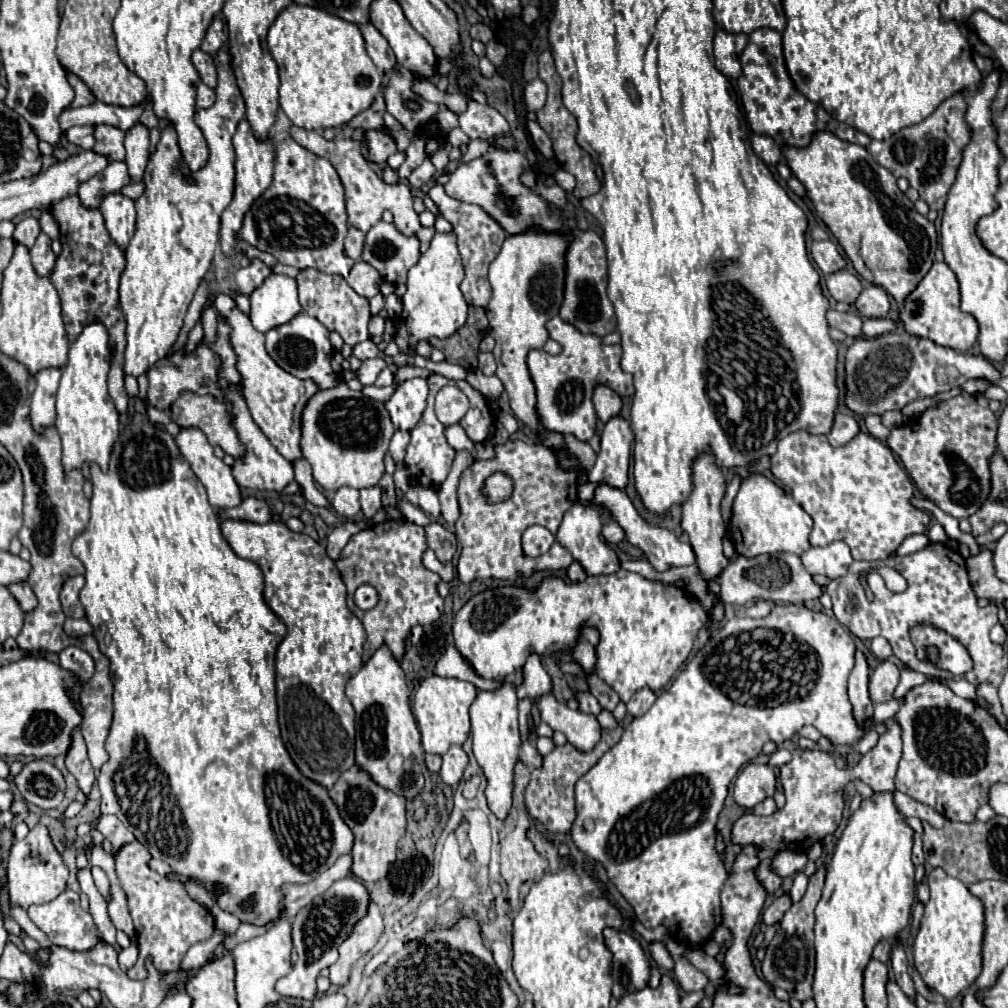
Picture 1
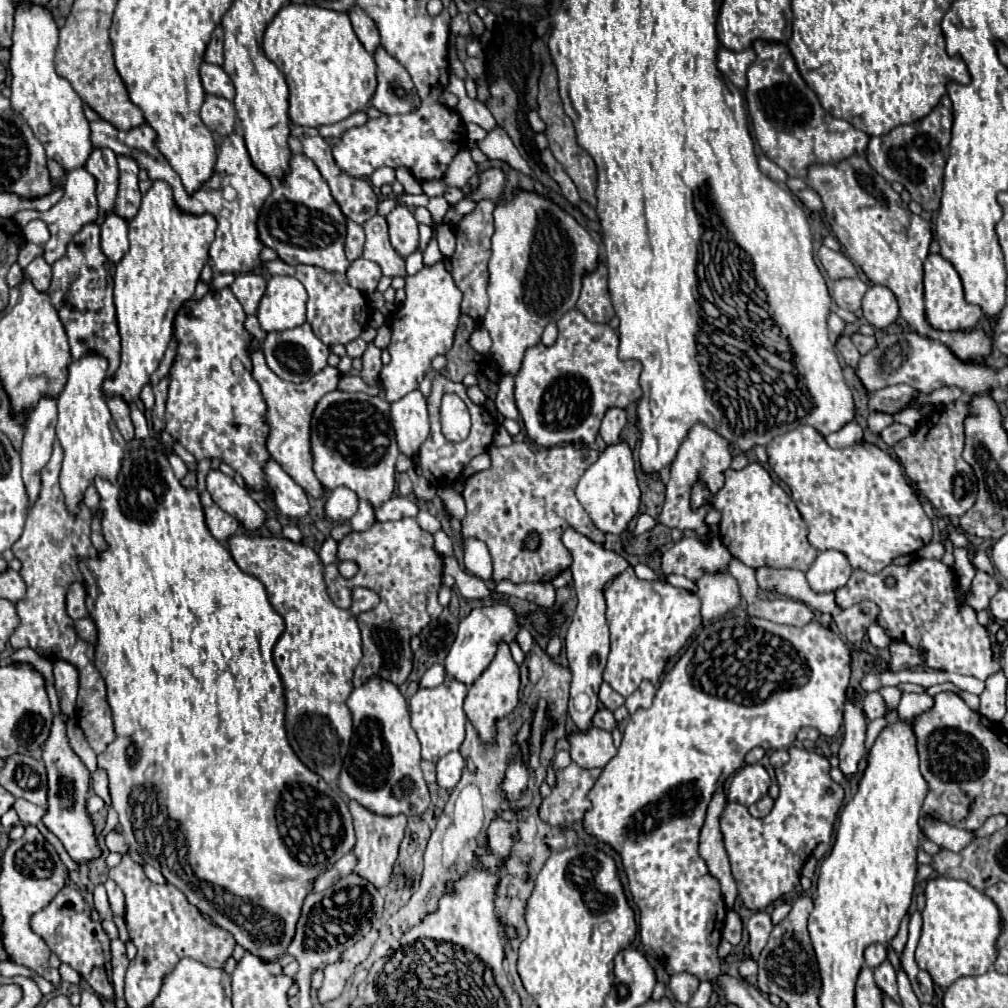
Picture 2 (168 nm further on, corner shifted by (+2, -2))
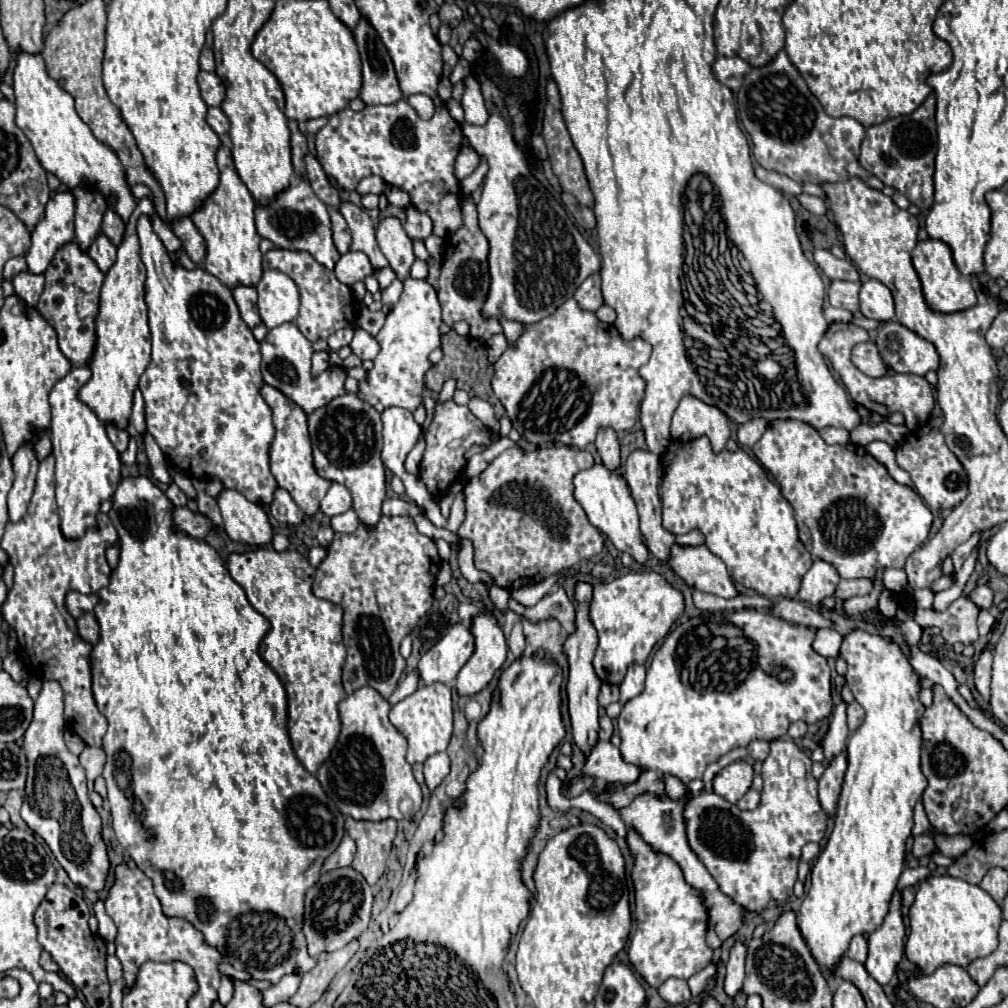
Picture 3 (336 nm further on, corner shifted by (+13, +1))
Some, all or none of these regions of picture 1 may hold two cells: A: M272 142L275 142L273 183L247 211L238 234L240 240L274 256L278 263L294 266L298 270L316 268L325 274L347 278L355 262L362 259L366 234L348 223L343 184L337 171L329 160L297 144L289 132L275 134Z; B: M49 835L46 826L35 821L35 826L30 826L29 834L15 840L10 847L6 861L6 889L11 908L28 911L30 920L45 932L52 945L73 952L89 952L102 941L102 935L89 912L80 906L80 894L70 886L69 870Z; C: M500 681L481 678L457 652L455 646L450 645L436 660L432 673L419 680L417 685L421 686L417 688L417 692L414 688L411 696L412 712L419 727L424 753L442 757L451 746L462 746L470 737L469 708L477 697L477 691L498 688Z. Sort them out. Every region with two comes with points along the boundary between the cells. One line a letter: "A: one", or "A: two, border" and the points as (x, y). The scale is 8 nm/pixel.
A: two, border (349, 226), (343, 241), (343, 249), (344, 253), (355, 261)
B: two, border (69, 886), (49, 901), (41, 904), (32, 904), (28, 910)
C: two, border (431, 674), (468, 680), (478, 689)

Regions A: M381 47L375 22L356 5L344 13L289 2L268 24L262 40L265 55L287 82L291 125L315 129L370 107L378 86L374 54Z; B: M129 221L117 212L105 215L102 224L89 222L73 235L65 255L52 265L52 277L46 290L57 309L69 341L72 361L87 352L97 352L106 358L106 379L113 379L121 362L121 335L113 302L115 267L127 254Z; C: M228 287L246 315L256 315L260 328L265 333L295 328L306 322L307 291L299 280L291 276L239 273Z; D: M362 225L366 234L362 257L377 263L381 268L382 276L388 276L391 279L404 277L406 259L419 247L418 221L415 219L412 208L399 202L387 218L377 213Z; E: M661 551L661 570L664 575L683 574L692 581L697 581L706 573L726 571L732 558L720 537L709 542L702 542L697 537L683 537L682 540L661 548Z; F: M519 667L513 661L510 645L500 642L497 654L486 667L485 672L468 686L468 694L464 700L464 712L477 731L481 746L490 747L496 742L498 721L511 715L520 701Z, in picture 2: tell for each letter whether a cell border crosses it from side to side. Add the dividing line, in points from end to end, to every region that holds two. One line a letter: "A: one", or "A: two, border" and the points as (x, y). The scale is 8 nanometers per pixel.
A: two, border (348, 13), (351, 27), (358, 41), (373, 55)
B: two, border (100, 225), (100, 249), (106, 257), (116, 264)
C: two, border (267, 276), (266, 286), (258, 301), (256, 314)
D: two, border (387, 218), (390, 244), (405, 259)
E: one
F: one

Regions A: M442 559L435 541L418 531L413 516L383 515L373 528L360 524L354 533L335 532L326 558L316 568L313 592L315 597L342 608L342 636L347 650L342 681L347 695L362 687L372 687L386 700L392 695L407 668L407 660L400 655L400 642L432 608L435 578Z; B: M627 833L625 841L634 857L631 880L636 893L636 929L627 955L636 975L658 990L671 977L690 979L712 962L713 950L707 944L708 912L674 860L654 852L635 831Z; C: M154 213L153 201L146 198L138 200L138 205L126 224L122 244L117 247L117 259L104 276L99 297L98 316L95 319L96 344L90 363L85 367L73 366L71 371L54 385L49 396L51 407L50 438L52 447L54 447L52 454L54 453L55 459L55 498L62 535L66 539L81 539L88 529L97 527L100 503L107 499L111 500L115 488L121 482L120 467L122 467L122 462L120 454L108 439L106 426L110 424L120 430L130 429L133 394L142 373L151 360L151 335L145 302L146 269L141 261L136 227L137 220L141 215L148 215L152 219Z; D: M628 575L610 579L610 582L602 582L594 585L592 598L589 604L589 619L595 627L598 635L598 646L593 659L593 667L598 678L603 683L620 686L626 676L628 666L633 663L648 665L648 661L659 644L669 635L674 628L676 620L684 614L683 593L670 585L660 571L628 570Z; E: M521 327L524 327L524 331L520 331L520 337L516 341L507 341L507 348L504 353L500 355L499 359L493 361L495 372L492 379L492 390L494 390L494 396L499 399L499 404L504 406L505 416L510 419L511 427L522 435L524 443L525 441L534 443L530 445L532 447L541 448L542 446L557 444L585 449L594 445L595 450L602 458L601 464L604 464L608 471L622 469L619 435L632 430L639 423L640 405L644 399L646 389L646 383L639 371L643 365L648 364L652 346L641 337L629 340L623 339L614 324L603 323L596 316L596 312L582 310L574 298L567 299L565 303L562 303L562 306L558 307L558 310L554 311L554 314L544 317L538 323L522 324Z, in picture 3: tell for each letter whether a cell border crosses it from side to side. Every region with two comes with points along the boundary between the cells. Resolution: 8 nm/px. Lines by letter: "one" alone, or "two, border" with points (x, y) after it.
A: one
B: one
C: two, border (87, 366), (90, 376), (77, 390), (76, 394), (105, 426)
D: one
E: two, border (618, 435), (610, 427), (601, 428), (596, 433), (593, 444)

